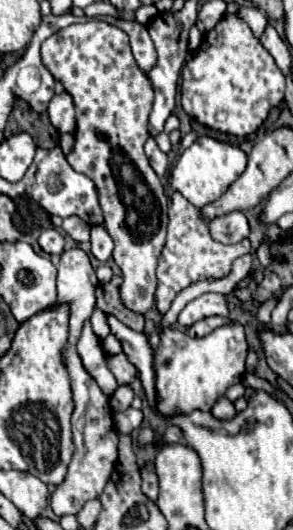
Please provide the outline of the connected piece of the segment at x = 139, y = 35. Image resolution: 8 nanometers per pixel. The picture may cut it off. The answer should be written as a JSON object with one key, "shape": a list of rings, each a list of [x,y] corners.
{"shape":[[[98,17],[98,19],[104,19],[106,23],[120,27],[130,37],[132,55],[144,73],[148,73],[156,65],[156,49],[144,25],[140,25],[138,21],[126,21],[126,19],[114,19],[114,17]]]}

